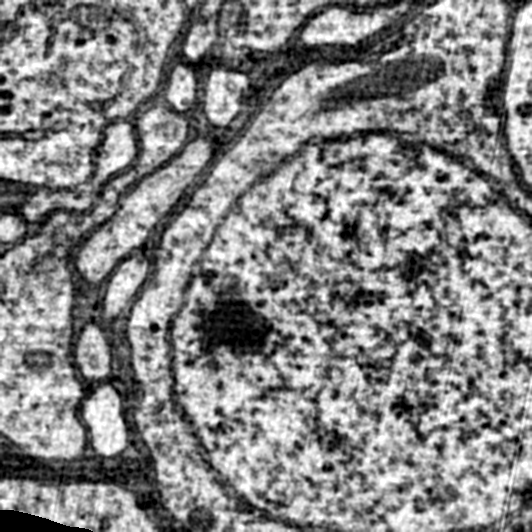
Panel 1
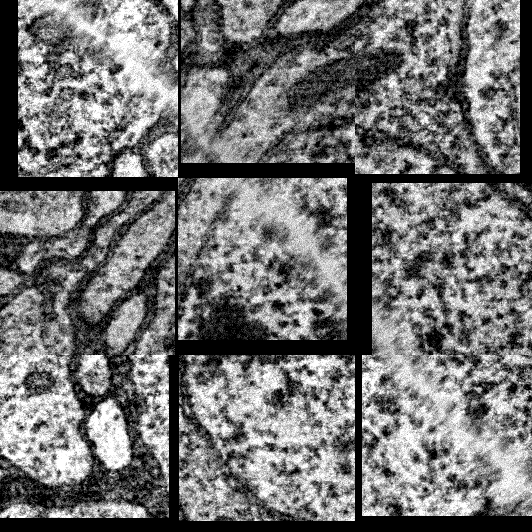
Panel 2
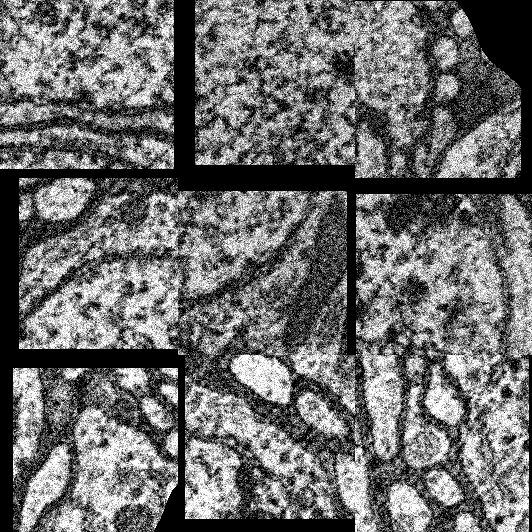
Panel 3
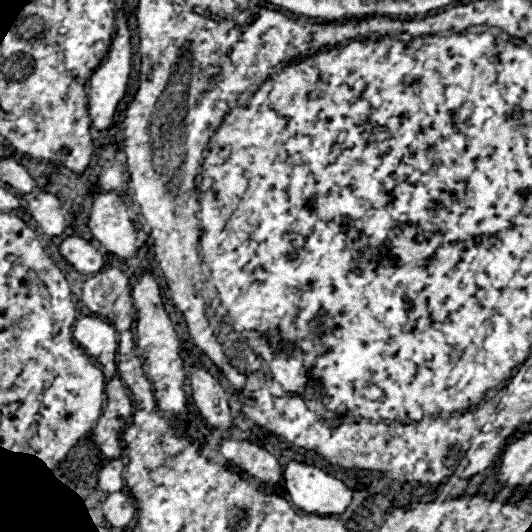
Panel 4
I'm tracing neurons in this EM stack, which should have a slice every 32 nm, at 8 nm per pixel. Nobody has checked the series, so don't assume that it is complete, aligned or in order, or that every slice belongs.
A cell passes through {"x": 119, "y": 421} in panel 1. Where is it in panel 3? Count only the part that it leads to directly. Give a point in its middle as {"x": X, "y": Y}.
{"x": 270, "y": 380}

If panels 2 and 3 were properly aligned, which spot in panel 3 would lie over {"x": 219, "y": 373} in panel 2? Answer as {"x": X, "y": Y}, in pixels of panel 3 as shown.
{"x": 234, "y": 489}

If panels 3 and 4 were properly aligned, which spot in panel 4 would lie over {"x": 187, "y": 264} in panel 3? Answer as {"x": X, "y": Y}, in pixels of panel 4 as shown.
{"x": 307, "y": 94}

